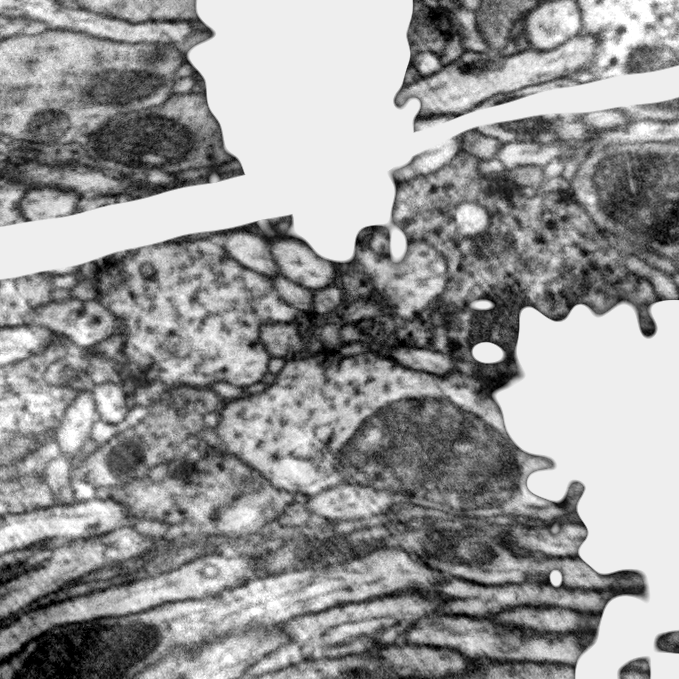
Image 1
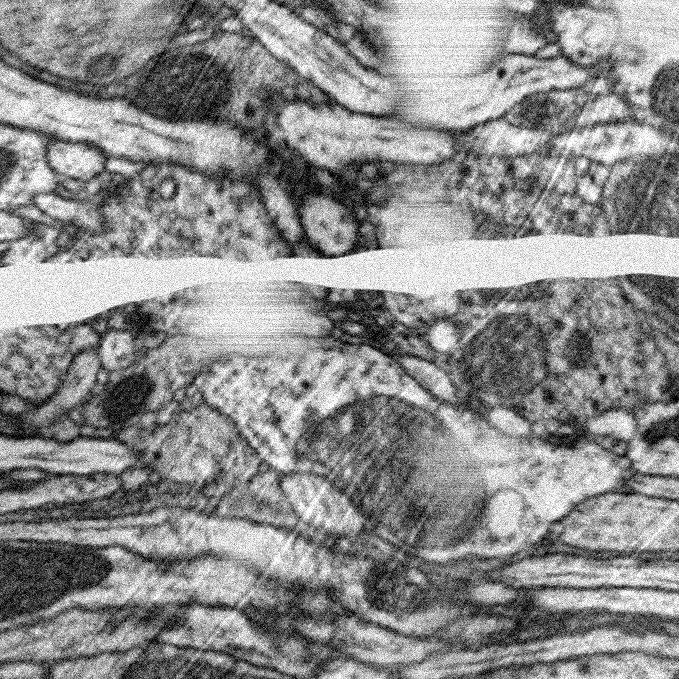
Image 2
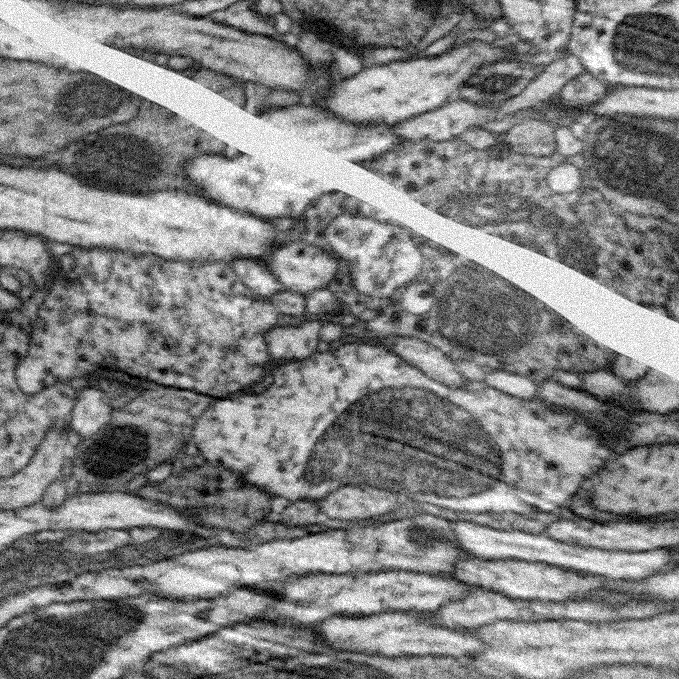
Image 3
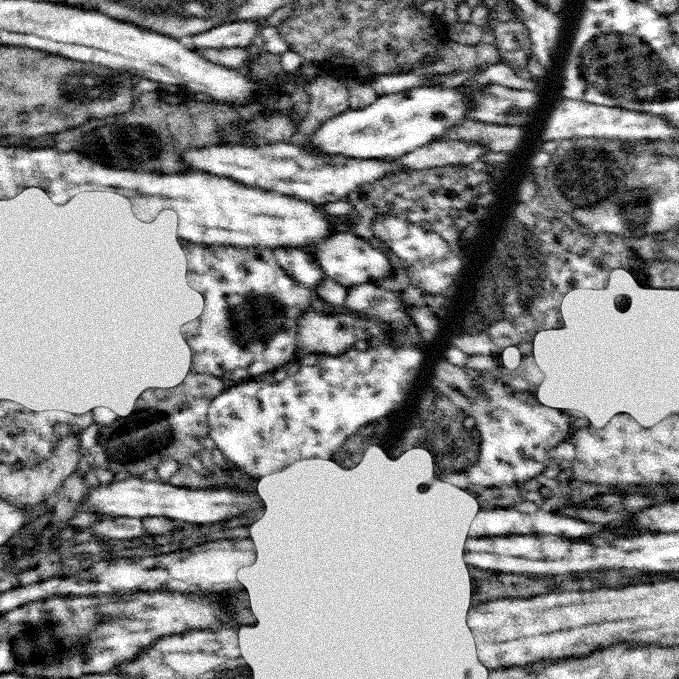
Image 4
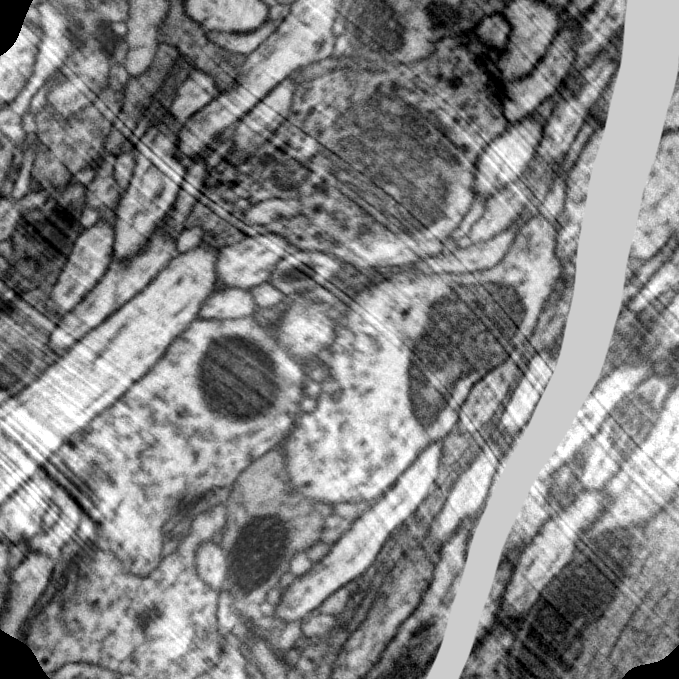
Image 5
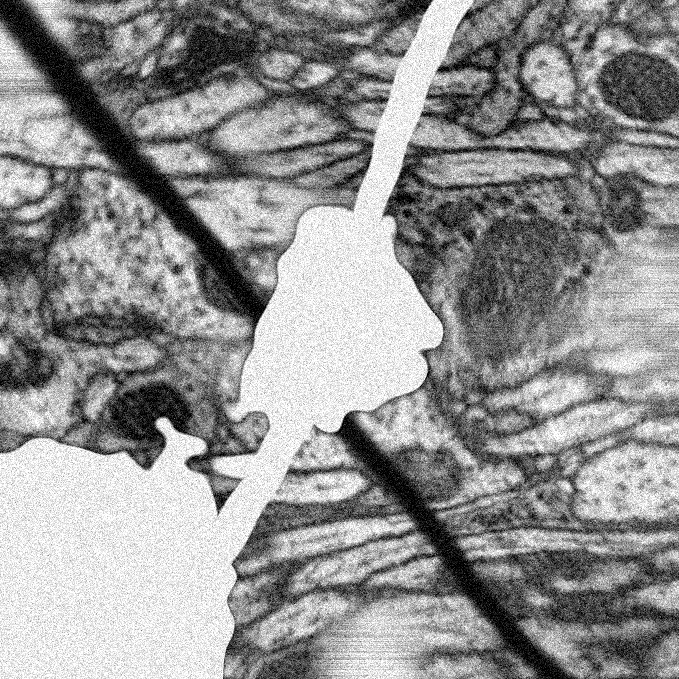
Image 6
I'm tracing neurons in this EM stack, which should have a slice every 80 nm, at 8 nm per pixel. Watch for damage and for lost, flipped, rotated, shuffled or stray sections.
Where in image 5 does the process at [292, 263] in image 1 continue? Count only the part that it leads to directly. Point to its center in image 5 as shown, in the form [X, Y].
[243, 264]

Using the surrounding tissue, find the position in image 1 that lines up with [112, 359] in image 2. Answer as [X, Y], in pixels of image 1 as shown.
[105, 416]

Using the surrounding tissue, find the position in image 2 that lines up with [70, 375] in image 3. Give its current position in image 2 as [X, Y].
[101, 318]

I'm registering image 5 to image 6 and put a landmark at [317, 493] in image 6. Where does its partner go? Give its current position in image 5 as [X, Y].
[416, 488]

